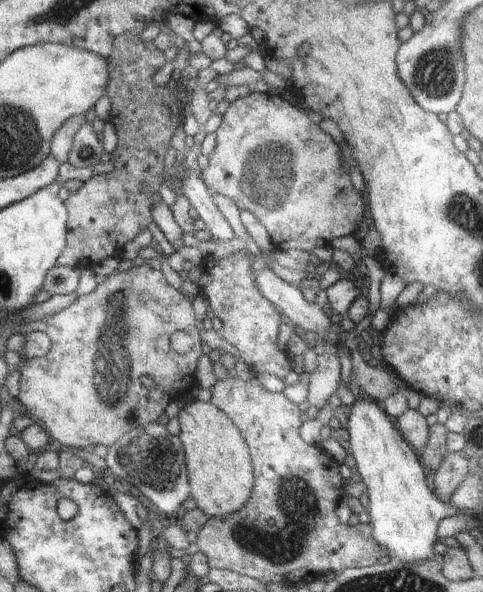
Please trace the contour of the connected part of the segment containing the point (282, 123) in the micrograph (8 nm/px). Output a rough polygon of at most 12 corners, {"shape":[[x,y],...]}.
{"shape":[[273,93],[231,102],[202,171],[275,250],[355,236],[339,144]]}

